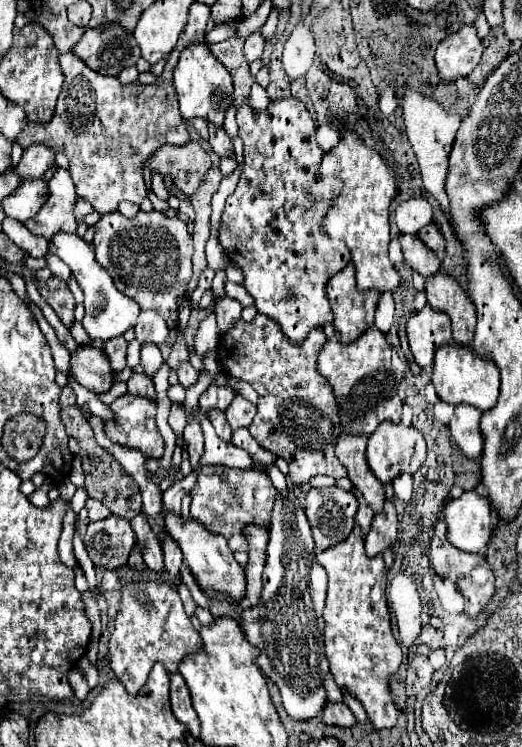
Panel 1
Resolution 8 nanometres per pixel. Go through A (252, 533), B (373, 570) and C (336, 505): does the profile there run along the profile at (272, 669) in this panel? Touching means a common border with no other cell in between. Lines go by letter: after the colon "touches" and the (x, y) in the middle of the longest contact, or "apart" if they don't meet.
A: touches (264, 569)
B: touches (322, 610)
C: touches (310, 528)

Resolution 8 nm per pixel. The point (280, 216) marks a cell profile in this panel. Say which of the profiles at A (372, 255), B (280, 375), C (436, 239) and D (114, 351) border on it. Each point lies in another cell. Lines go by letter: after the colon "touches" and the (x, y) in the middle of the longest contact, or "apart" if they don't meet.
A: touches (331, 206)
B: touches (283, 334)
C: apart
D: apart

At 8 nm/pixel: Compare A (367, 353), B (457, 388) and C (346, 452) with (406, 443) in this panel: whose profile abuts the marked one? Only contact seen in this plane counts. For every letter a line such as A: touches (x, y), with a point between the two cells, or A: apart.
A: touches (381, 422)
B: apart
C: touches (368, 464)

